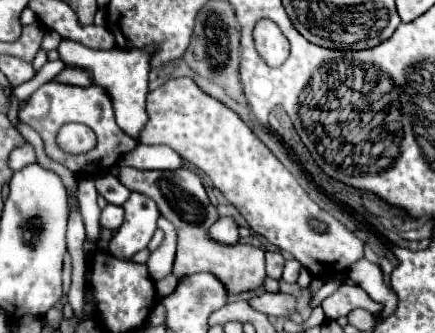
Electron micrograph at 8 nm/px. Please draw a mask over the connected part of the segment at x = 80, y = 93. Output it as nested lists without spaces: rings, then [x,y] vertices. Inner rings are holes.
[[[49,81],[45,85],[41,85],[31,97],[29,101],[19,109],[19,119],[23,123],[27,123],[29,127],[33,127],[45,141],[45,151],[47,155],[69,167],[75,173],[99,173],[99,171],[109,171],[113,165],[117,165],[117,161],[121,159],[123,153],[131,151],[137,141],[129,139],[123,133],[123,141],[121,141],[121,129],[116,124],[113,105],[109,103],[109,95],[105,95],[105,91],[101,91],[101,87],[71,87],[71,85],[63,85],[57,81]],[[67,123],[83,123],[87,127],[93,129],[93,133],[97,135],[97,145],[83,153],[83,155],[69,155],[65,153],[59,145],[57,145],[57,133],[63,125]]]

